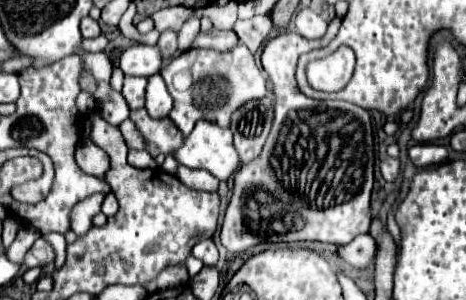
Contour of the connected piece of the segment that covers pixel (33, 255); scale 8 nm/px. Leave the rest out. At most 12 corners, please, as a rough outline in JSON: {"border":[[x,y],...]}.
{"border":[[38,238],[28,250],[26,268],[48,266],[54,262],[54,250]]}

